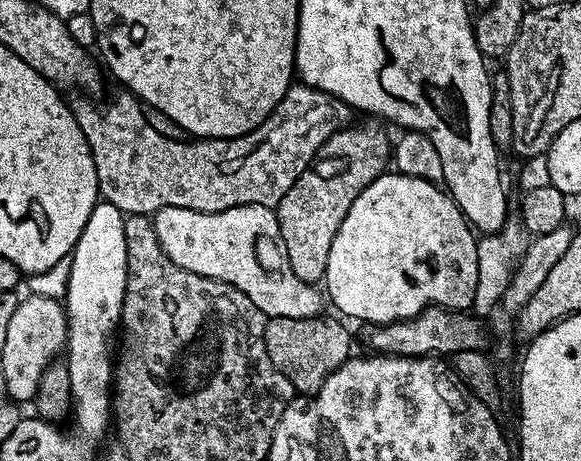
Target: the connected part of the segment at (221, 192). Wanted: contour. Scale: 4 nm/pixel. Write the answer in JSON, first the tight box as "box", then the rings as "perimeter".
{"box":[70,83,354,215],"perimeter":[[[293,83],[276,105],[276,110],[269,115],[267,121],[260,124],[259,129],[241,137],[175,141],[174,138],[159,133],[148,122],[149,114],[142,108],[141,102],[127,91],[120,91],[116,101],[110,102],[105,109],[95,109],[87,100],[91,101],[87,96],[80,95],[76,102],[71,102],[70,108],[78,127],[82,127],[88,140],[94,167],[98,171],[100,197],[118,207],[125,215],[155,215],[162,207],[186,207],[190,211],[203,213],[221,213],[239,205],[275,207],[280,204],[282,195],[286,195],[286,191],[294,187],[302,171],[312,164],[320,148],[324,146],[324,141],[345,128],[351,122],[348,120],[354,117],[353,110],[346,103],[334,100],[330,94],[311,89],[303,83]]]}

